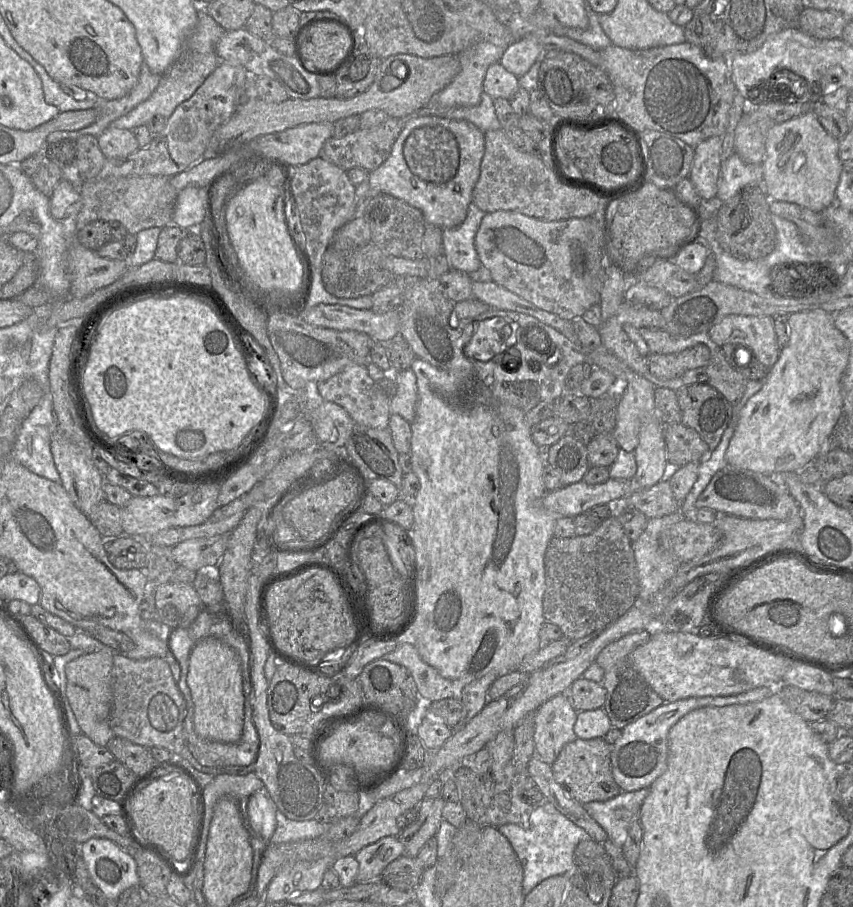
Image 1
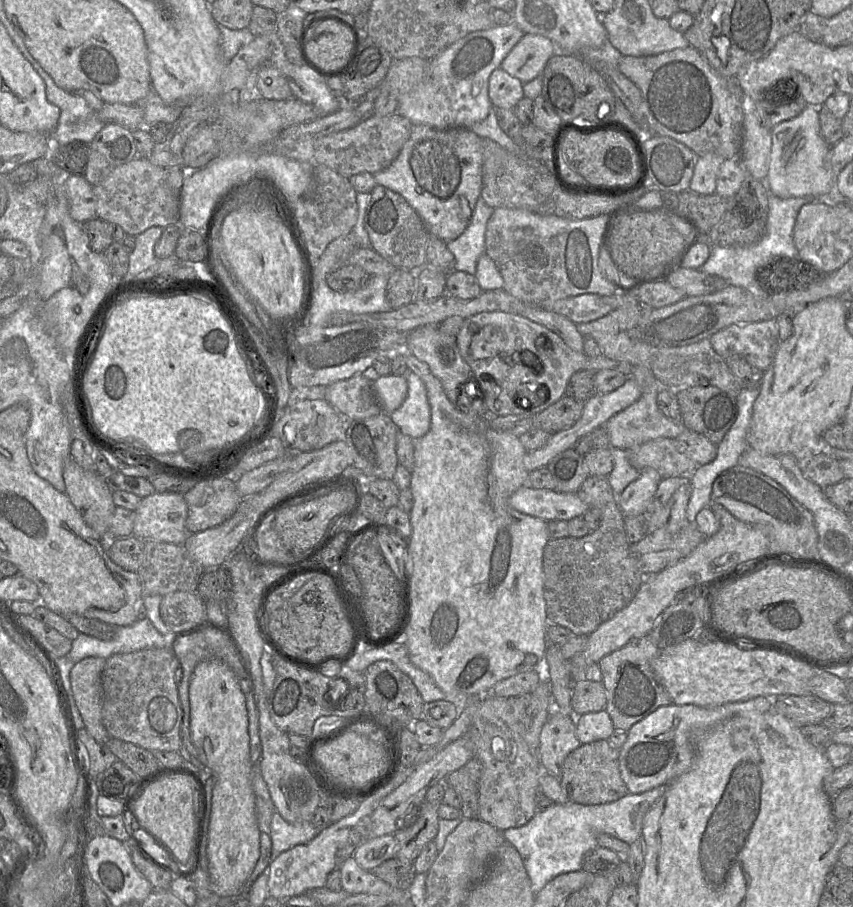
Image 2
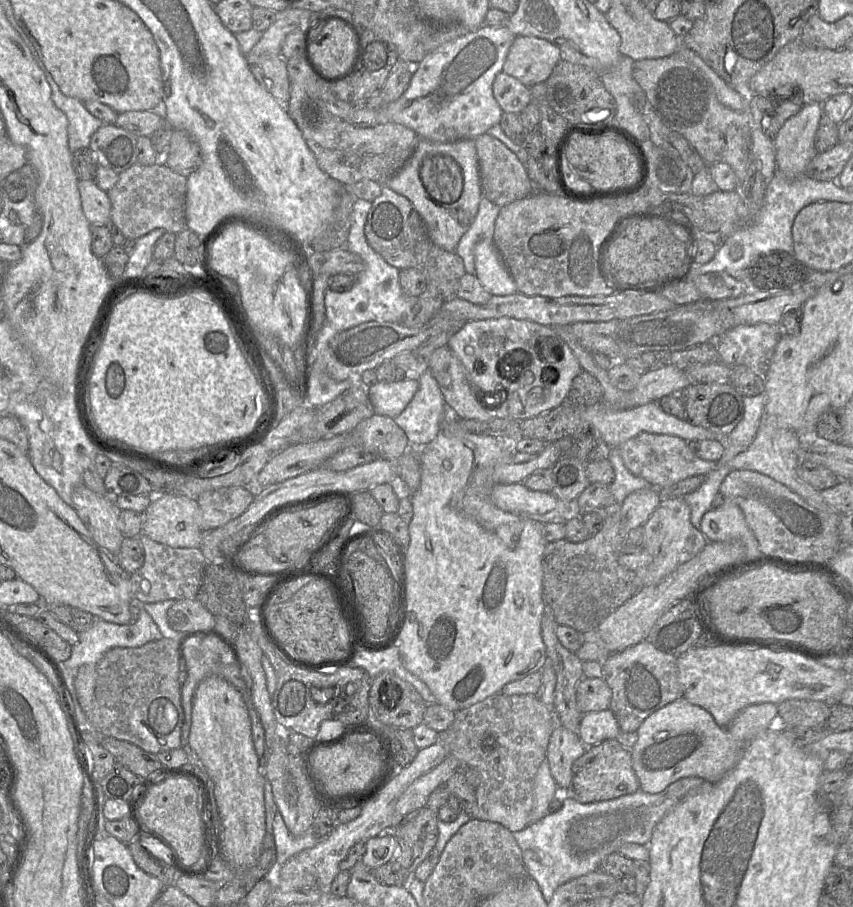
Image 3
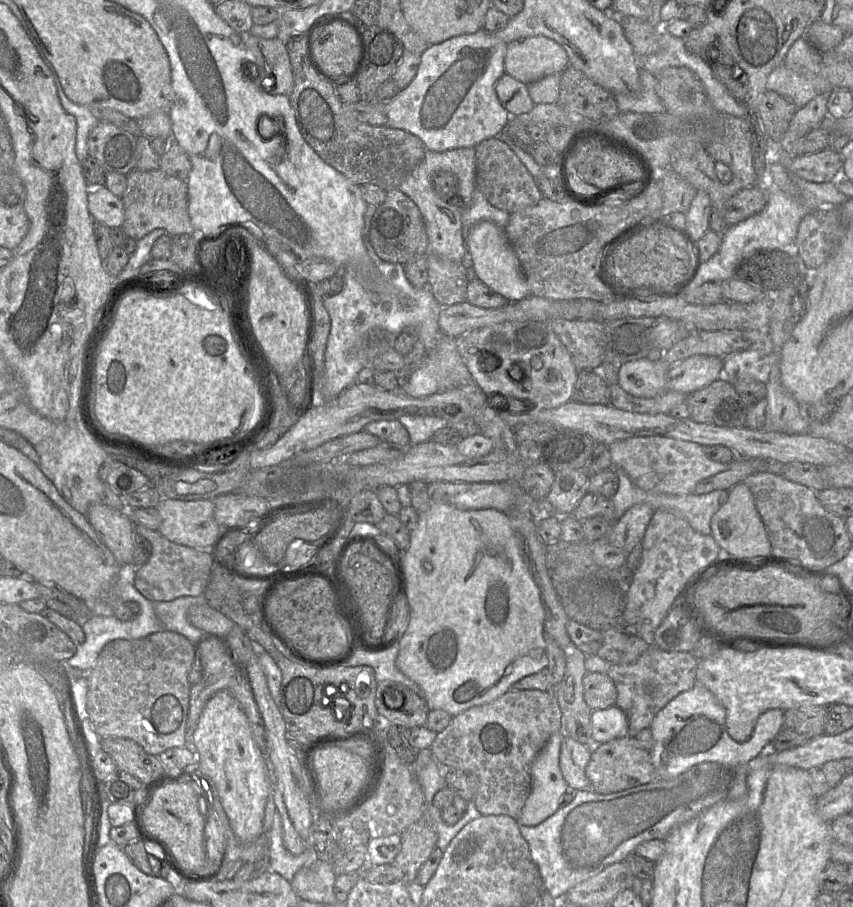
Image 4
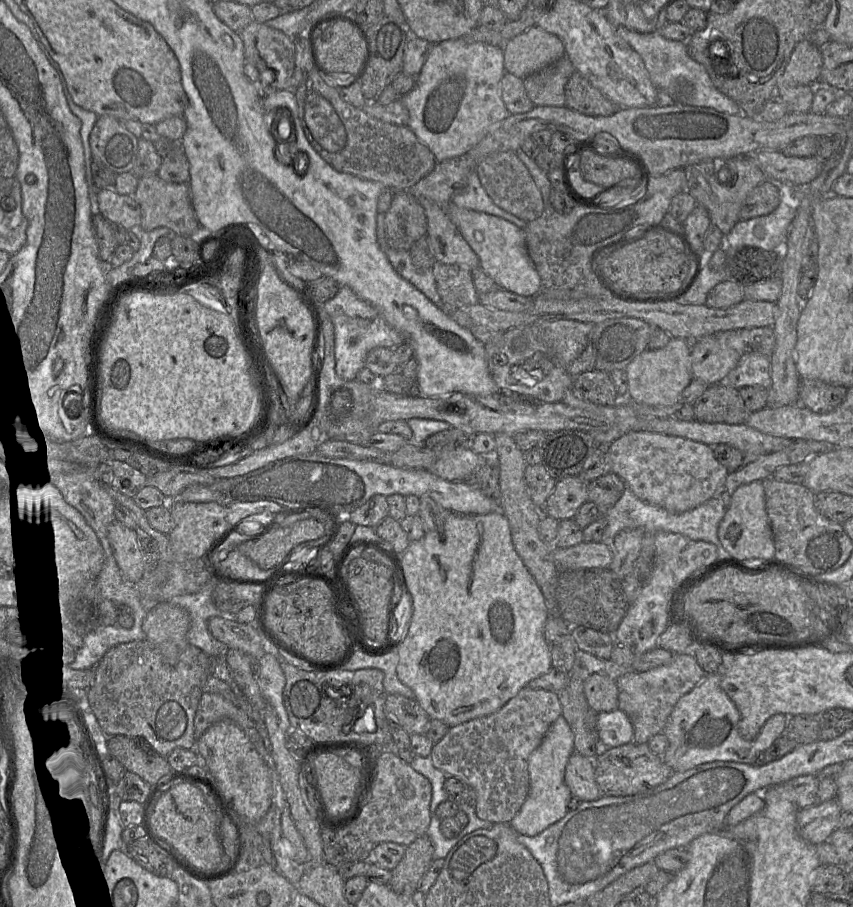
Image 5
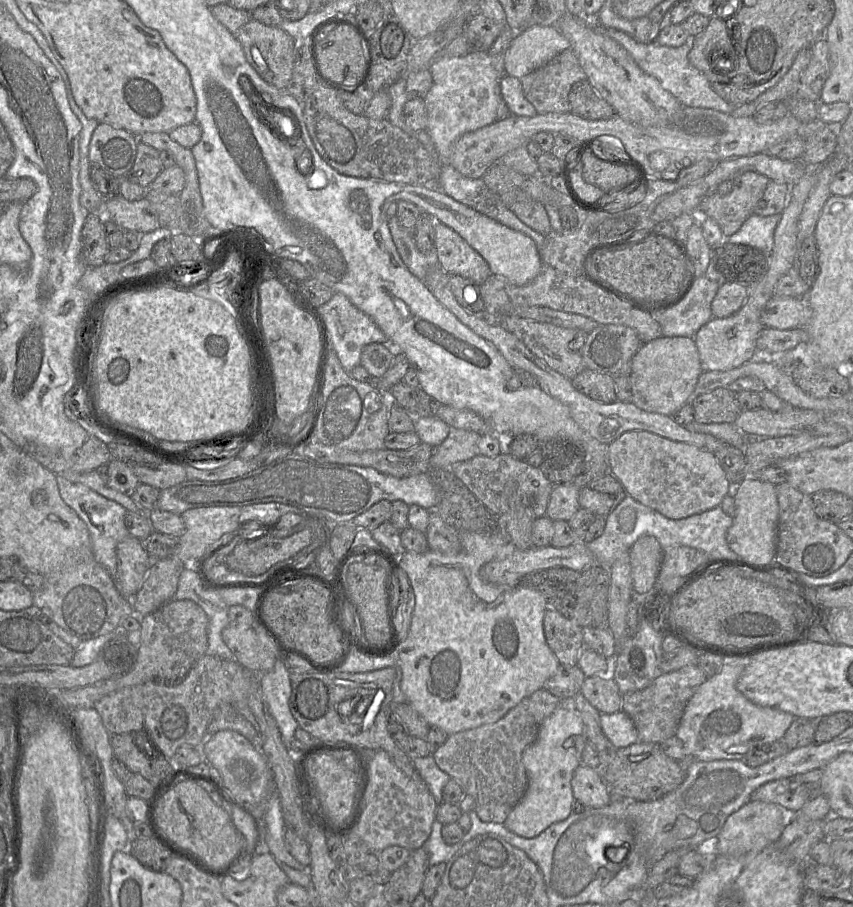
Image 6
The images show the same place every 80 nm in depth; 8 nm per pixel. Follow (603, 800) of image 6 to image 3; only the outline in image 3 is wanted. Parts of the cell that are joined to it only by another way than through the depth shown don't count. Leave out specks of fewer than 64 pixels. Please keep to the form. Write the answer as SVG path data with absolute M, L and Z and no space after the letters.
M557 725L550 736L546 752L550 772L560 789L569 790L572 797L572 765L587 750L577 734Z

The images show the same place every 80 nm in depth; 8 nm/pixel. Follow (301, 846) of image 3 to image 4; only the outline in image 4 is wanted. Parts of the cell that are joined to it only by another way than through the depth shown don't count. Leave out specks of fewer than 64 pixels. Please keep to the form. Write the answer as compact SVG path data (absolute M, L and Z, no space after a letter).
M276 807L271 831L271 846L269 851L269 868L291 881L295 874L306 864L318 859L314 847L307 847L299 855L289 852L283 841L283 828L280 812Z

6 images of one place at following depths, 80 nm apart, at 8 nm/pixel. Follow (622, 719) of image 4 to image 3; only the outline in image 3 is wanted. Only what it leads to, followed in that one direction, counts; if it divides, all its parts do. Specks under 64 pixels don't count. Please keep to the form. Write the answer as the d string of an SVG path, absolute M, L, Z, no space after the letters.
M608 709L584 714L578 737L585 746L593 746L605 740L616 739L620 732L615 715Z

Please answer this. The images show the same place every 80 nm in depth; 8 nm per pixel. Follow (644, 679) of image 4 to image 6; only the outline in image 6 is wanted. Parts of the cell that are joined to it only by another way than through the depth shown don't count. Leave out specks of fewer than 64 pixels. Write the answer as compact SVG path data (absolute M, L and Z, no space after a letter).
M698 664L688 665L662 673L643 690L622 694L622 710L632 719L638 732L638 741L660 744L676 736L687 703L706 679Z

